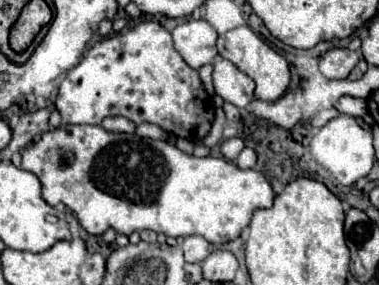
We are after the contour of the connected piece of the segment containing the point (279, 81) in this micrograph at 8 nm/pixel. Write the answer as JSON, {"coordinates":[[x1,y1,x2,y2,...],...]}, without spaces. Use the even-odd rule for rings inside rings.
{"coordinates":[[240,25,236,29,230,29,228,33,220,35,218,37,218,53,232,61,242,73,246,73,254,83,256,83,256,89,254,89,254,95,260,99,260,101,276,101,284,95,288,83,290,83,290,67,288,67,288,61,276,53,274,49,270,49,248,25]]}

